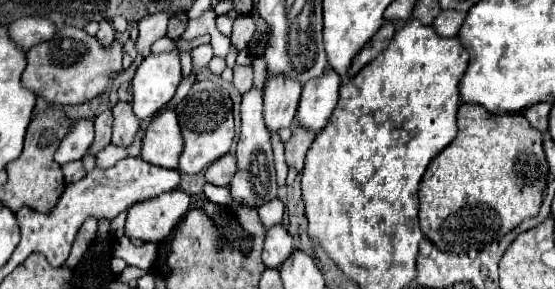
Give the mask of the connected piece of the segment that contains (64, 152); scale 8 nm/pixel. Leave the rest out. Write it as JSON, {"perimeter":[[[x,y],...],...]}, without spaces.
{"perimeter":[[[76,119],[76,125],[66,135],[56,151],[56,163],[66,165],[74,161],[74,155],[86,155],[90,143],[94,141],[94,127],[88,119]]]}

